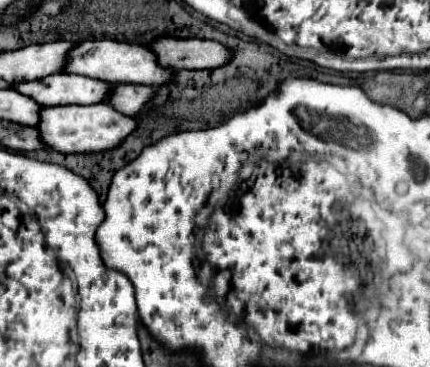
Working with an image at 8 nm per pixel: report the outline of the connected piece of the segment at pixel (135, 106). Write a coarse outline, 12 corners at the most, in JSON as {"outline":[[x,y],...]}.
{"outline":[[120,83],[106,103],[124,115],[136,115],[154,89]]}

